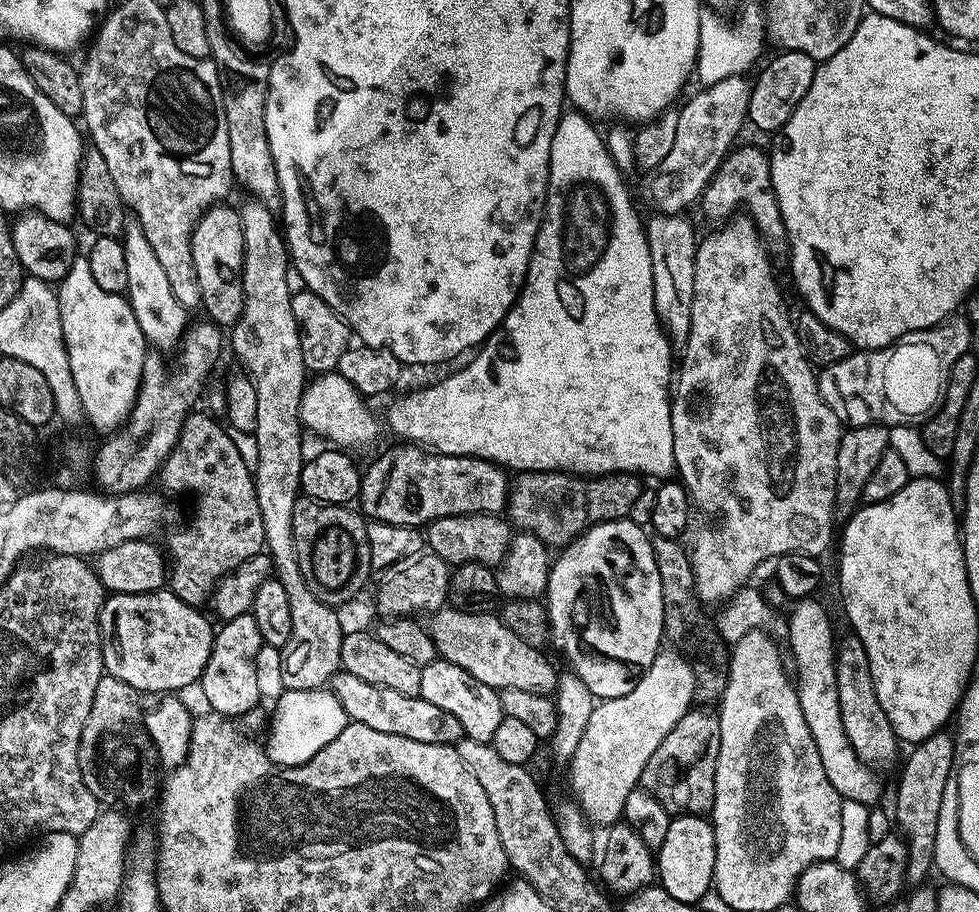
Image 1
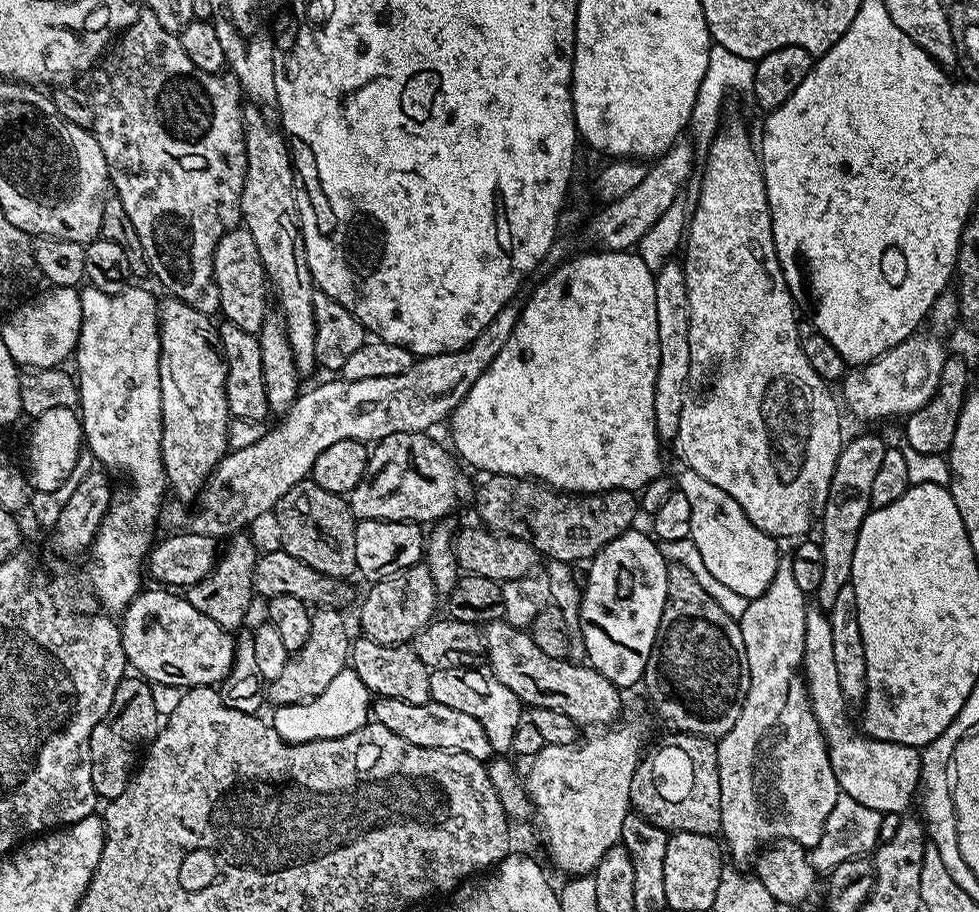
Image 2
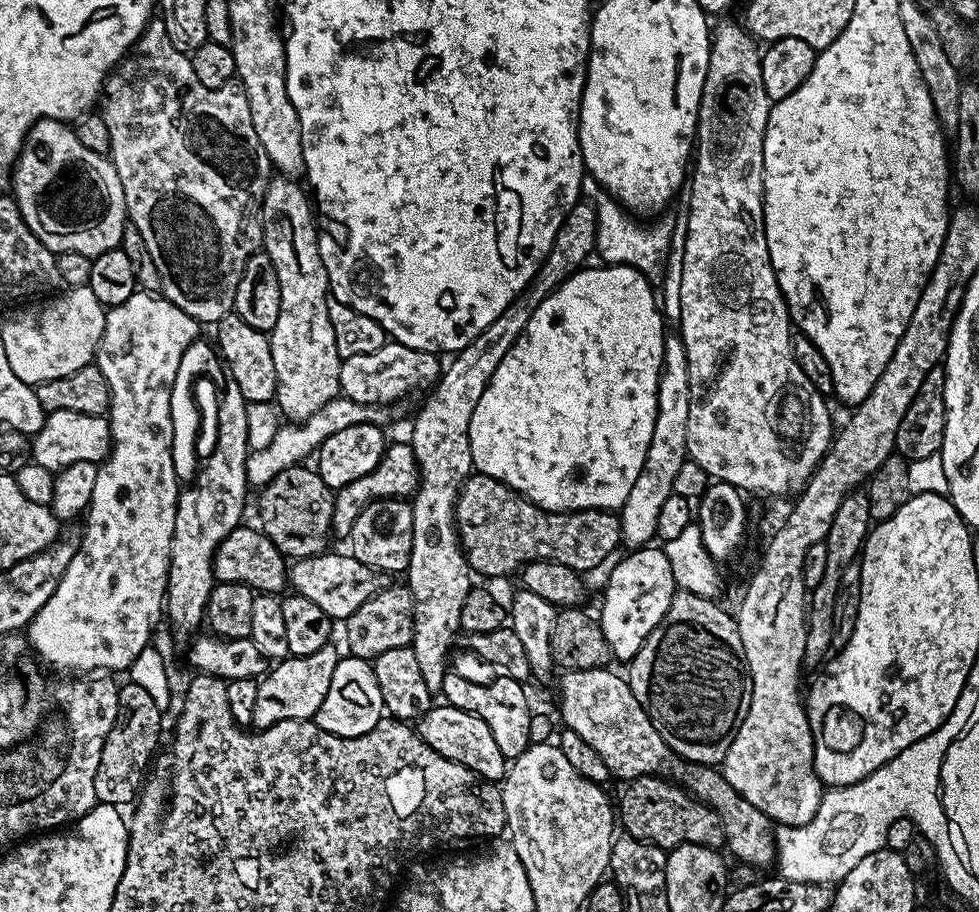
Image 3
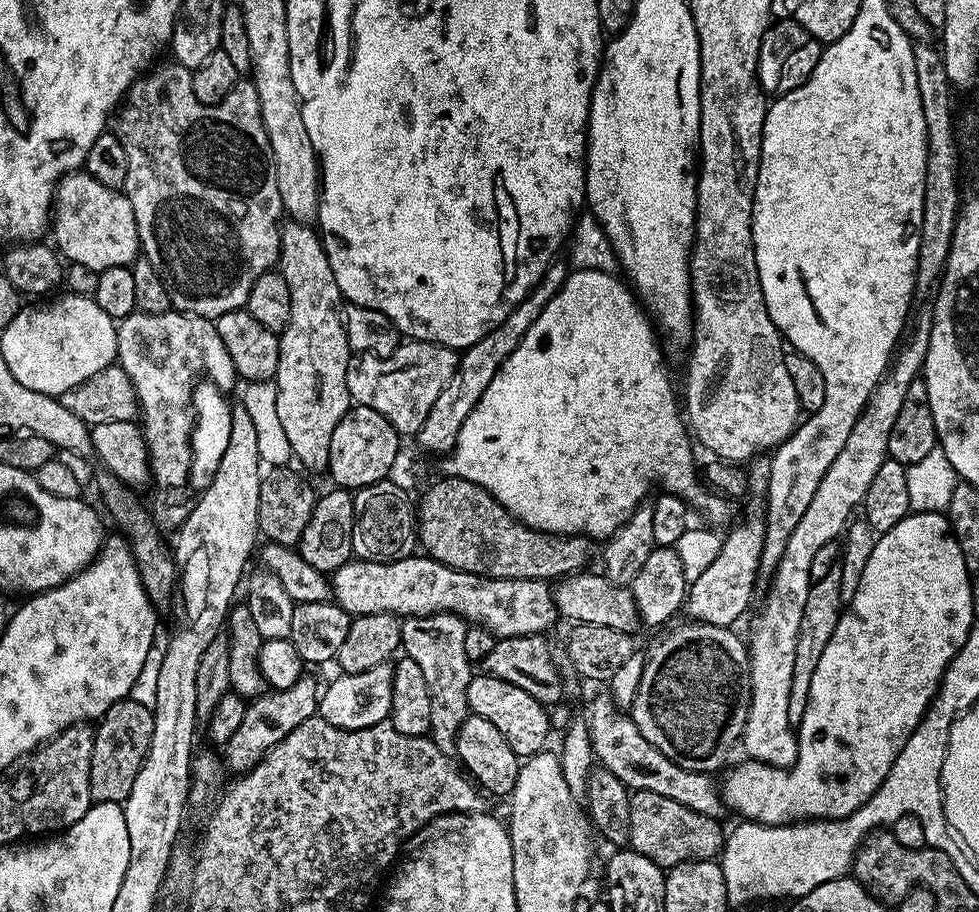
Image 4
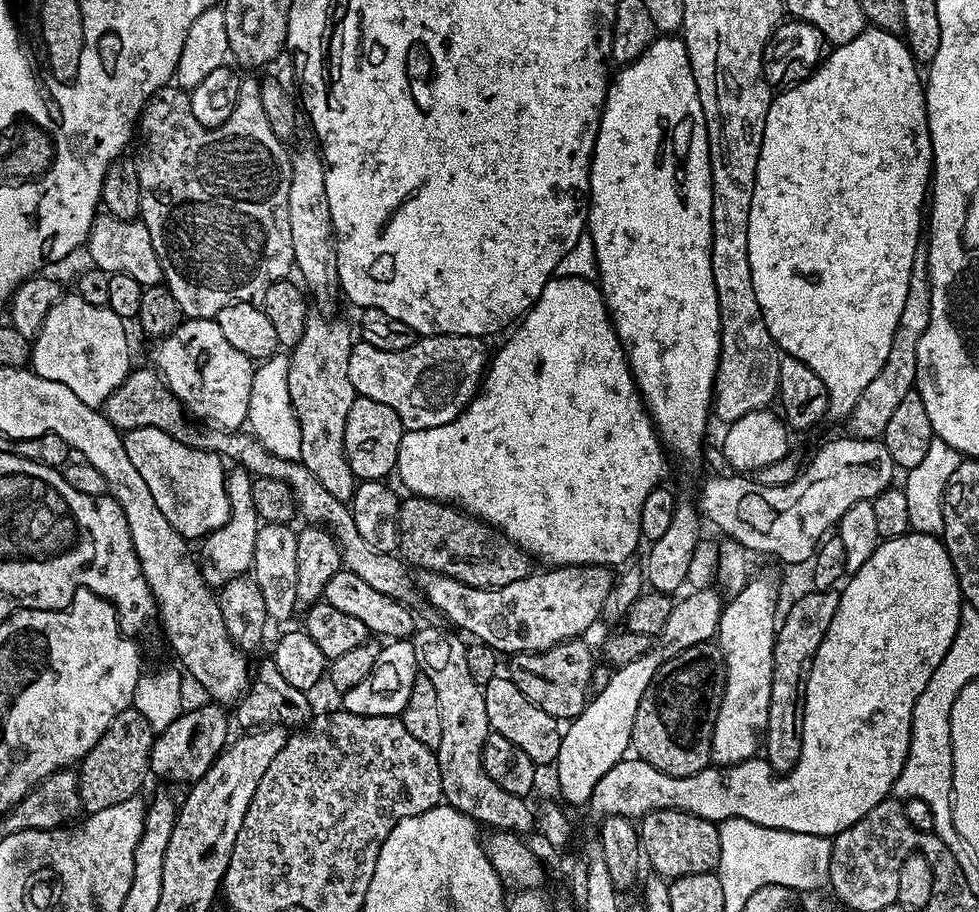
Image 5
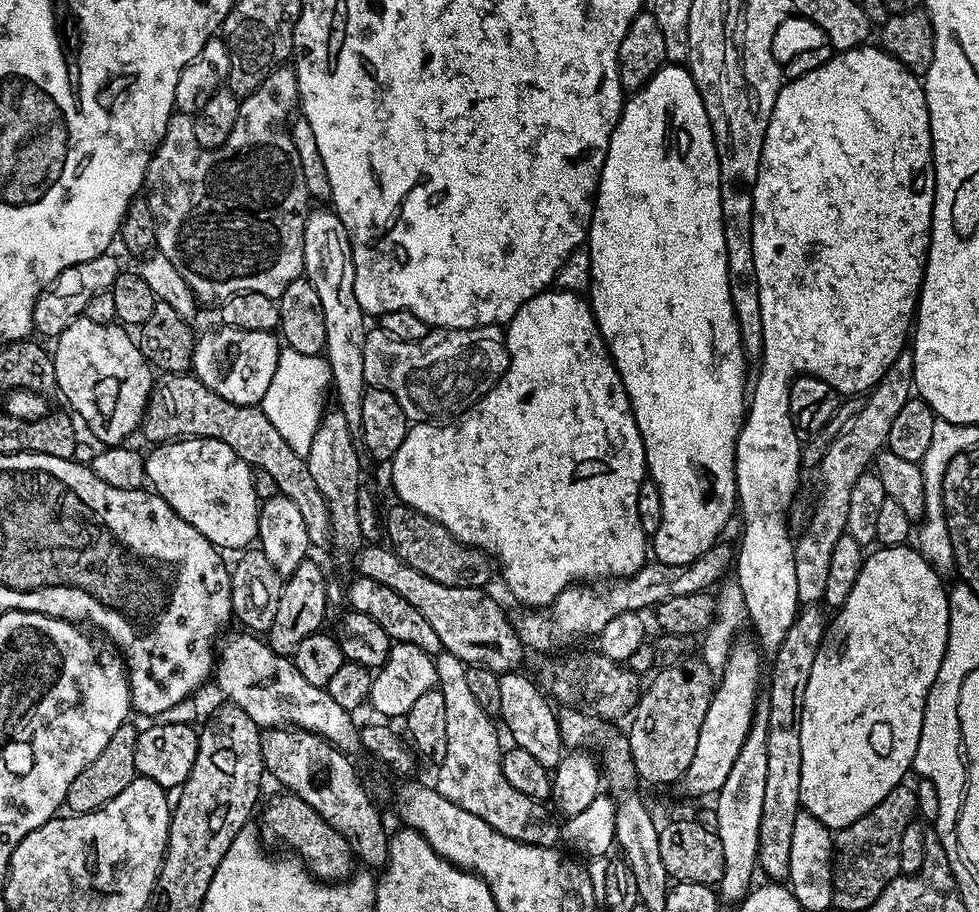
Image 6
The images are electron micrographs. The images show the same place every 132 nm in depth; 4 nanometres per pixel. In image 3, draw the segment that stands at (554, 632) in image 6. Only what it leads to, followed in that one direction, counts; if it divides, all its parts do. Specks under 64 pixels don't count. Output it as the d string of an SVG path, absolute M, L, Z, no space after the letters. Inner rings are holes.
M325 550L319 556L301 556L291 565L290 568L290 588L293 593L302 598L310 598L310 602L315 602L326 614L331 616L333 621L343 622L347 620L362 602L374 598L386 586L385 573L374 570L358 558L350 554L344 556L340 552Z

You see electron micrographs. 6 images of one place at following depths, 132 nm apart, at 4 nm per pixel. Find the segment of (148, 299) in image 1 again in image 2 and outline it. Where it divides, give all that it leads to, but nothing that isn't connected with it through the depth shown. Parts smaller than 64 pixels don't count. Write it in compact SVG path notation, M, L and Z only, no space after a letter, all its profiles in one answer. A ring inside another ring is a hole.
M165 295L158 304L158 323L160 326L160 405L162 406L162 438L160 445L162 446L162 462L164 463L164 476L168 480L168 488L176 491L184 500L195 501L200 493L204 490L204 485L208 483L208 479L212 476L212 471L220 465L220 460L229 451L228 444L228 424L230 421L230 413L228 403L226 402L226 374L228 367L224 364L223 355L212 340L208 337L208 331L212 328L213 317L207 312L199 312L194 310L194 306L186 306L186 302L182 302L176 296Z

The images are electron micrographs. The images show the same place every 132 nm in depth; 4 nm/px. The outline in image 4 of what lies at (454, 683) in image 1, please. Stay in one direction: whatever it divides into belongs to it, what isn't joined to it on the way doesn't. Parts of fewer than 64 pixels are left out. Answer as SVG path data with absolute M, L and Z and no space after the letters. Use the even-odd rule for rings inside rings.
M491 674L481 675L473 675L468 687L468 706L471 715L486 718L486 722L498 726L498 730L502 730L502 738L510 742L510 750L514 750L516 756L527 758L545 751L547 744L544 743L548 740L548 734L550 735L549 709L518 686Z

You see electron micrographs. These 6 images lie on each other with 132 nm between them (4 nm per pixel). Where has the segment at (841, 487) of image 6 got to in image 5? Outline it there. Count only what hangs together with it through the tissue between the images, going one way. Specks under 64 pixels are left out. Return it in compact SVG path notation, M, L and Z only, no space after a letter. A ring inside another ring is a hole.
M921 246L914 254L914 266L910 270L910 290L906 290L906 303L902 305L902 315L898 317L898 330L894 330L894 339L890 342L890 354L886 362L882 362L882 370L874 374L870 386L862 390L858 402L854 402L854 410L847 413L847 431L857 440L875 440L883 437L886 422L894 415L894 410L906 398L906 394L914 391L916 386L916 367L918 366L918 338L926 330L930 322L930 294L932 287L928 281L928 250Z

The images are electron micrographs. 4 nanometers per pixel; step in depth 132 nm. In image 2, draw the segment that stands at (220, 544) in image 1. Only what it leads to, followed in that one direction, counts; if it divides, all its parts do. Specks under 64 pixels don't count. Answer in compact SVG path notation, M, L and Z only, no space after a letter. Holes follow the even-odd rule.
M236 534L227 541L228 549L219 553L216 565L204 580L199 580L186 589L186 599L194 610L202 610L206 618L218 622L218 626L229 630L241 627L240 623L248 616L248 607L254 601L254 570L258 559L256 544L248 534Z

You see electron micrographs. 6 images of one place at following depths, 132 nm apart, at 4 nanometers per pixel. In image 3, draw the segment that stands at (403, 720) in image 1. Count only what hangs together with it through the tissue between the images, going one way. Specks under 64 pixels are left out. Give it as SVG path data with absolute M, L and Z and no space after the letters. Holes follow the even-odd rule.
M446 702L439 706L433 706L421 720L418 721L418 731L426 746L442 758L450 758L462 766L466 766L471 772L481 776L489 782L503 781L506 775L506 757L502 750L498 750L498 742L494 742L494 734L490 734L490 726L482 722L474 714L466 710L458 710Z

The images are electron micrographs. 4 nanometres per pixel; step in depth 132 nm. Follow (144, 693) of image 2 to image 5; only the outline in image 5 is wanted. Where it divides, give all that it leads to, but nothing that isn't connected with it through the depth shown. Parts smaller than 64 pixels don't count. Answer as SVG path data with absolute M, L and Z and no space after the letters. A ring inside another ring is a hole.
M129 706L125 712L118 714L118 718L114 718L114 722L110 722L106 734L102 734L99 742L84 755L83 760L78 764L76 781L78 782L80 807L85 813L91 814L98 810L106 810L106 806L118 806L118 802L126 802L141 791L139 788L143 786L144 779L149 779L150 776L148 759L152 753L153 739L154 733L150 722L146 722L146 718L142 718L142 714L138 714L138 710L134 707Z

